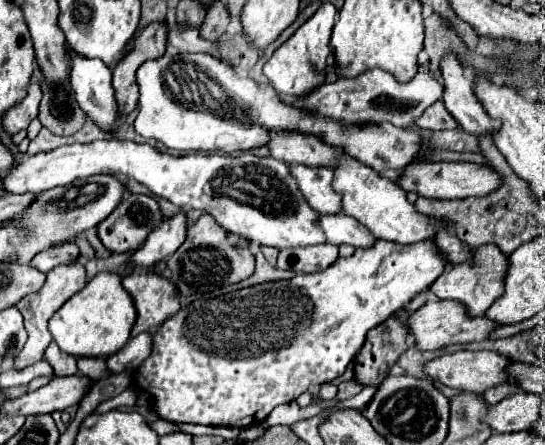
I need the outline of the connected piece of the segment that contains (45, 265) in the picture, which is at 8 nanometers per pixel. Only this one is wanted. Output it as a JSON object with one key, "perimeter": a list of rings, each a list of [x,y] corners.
{"perimeter":[[[68,241],[68,243],[60,243],[60,245],[54,245],[46,251],[40,251],[32,257],[30,265],[42,273],[48,273],[50,269],[54,269],[56,265],[64,265],[64,263],[70,263],[74,261],[76,257],[80,255],[78,247],[74,241]]]}

